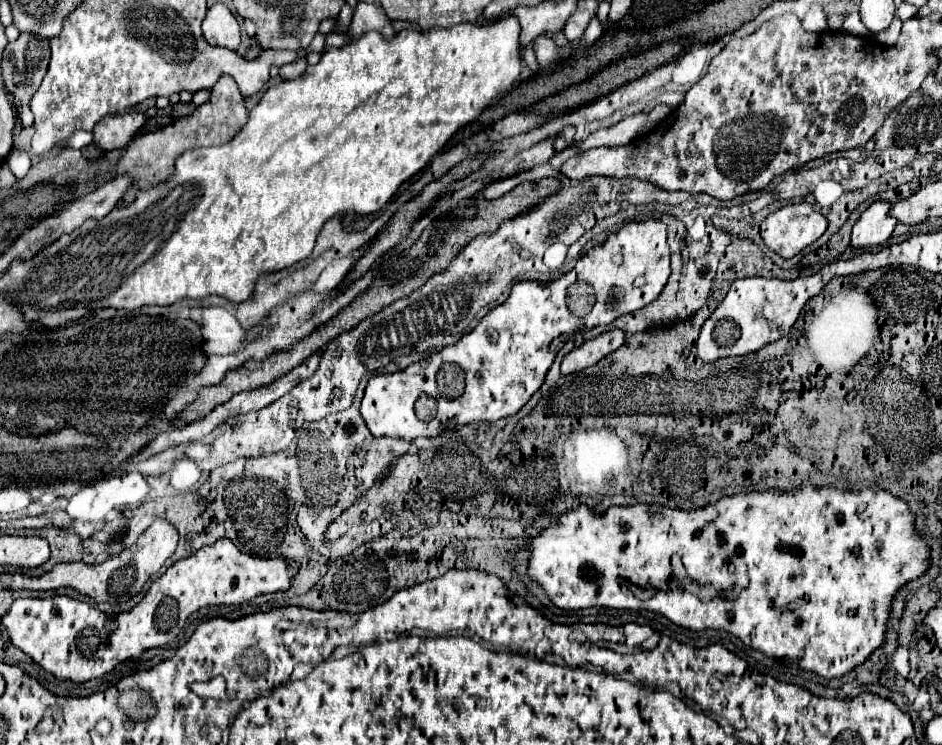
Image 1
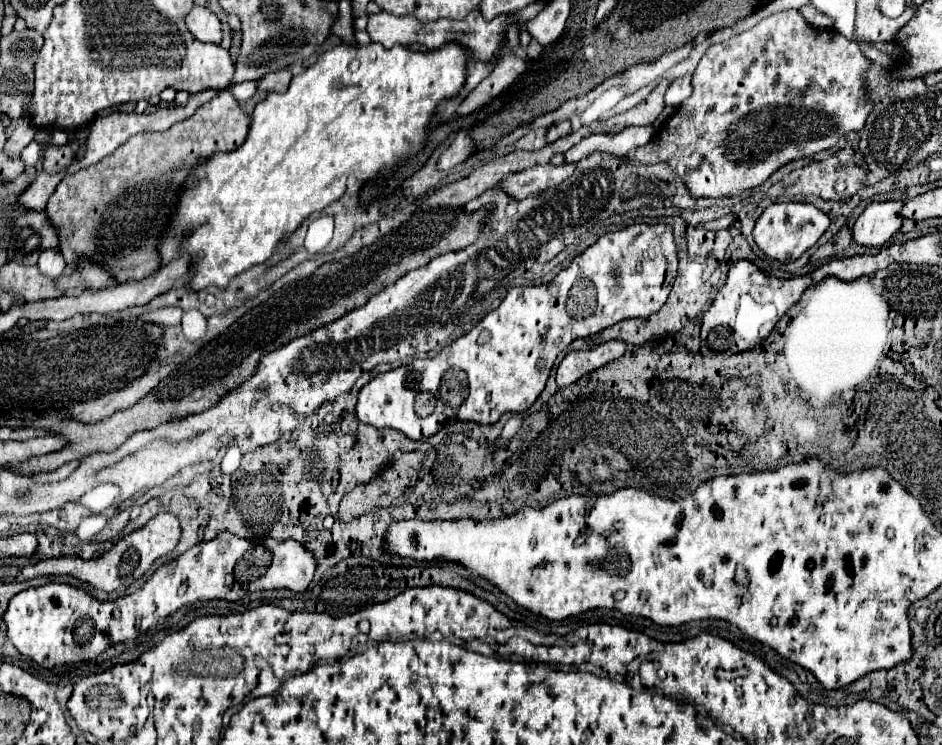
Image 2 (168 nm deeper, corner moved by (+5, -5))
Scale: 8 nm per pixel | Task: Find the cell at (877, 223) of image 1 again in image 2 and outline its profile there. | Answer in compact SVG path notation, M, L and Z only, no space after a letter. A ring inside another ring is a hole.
M872 202L854 224L854 240L862 246L882 246L886 244L902 226L902 210L904 202Z

